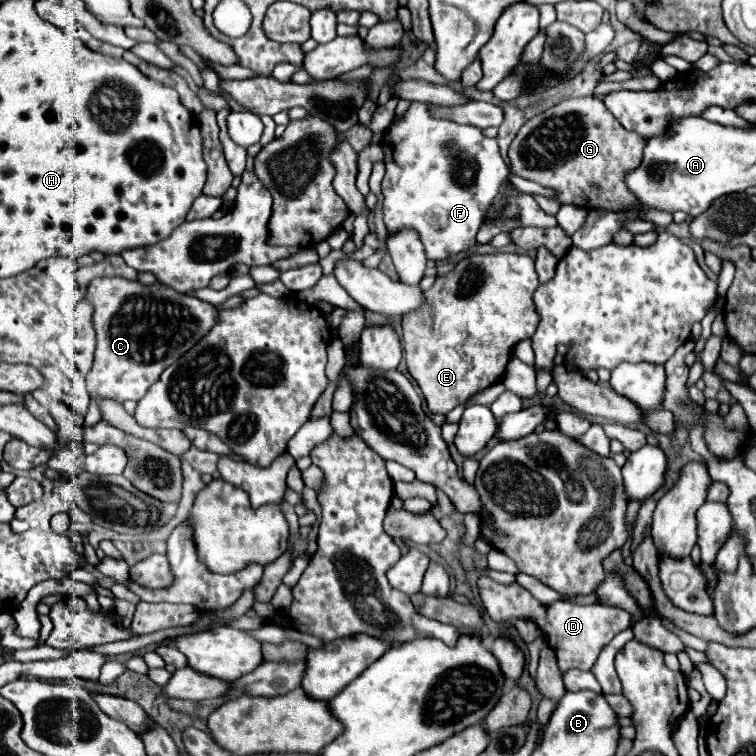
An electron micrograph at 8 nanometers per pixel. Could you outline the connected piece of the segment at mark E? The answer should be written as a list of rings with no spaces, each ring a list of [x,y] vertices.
[[[474,254],[458,262],[452,272],[436,278],[434,286],[424,292],[424,308],[420,308],[420,312],[408,312],[408,316],[404,316],[402,334],[406,366],[420,386],[430,414],[448,414],[472,394],[502,380],[512,348],[532,338],[538,328],[540,316],[532,300],[538,284],[534,260],[526,254]]]

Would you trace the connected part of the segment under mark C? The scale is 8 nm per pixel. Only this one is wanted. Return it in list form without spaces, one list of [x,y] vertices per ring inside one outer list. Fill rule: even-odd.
[[[94,278],[86,296],[94,304],[96,354],[86,374],[88,392],[112,398],[116,402],[140,400],[160,374],[192,344],[196,344],[216,322],[218,310],[198,298],[186,296],[166,284],[144,286],[124,278]]]

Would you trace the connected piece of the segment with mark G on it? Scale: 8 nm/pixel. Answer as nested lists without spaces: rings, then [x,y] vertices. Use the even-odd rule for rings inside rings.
[[[586,96],[586,98],[576,98],[576,100],[564,100],[542,114],[534,116],[528,120],[522,128],[520,134],[512,140],[508,158],[510,158],[510,174],[522,176],[526,180],[538,182],[544,188],[556,190],[556,200],[560,204],[574,204],[586,210],[596,210],[596,208],[614,208],[624,210],[632,206],[640,206],[636,196],[628,190],[624,184],[624,176],[632,172],[632,168],[640,166],[640,160],[644,156],[644,144],[646,140],[638,136],[636,132],[628,132],[610,112],[604,108],[604,102]]]

